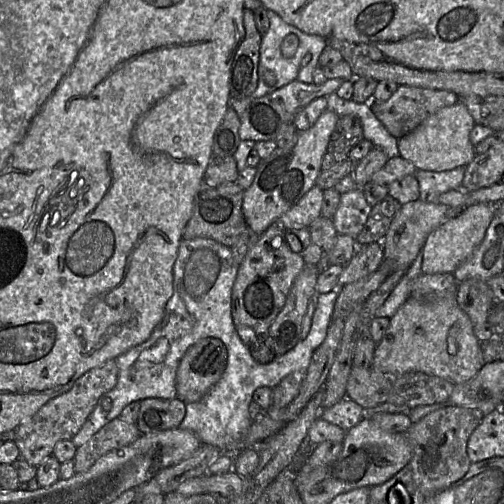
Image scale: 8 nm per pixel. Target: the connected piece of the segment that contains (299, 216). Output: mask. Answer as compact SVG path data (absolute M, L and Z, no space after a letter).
M312 187L279 218L279 225L284 230L308 228L321 216L323 195L319 187Z

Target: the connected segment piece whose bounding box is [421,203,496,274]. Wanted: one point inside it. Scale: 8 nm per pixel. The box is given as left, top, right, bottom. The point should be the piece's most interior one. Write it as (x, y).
(448, 246)

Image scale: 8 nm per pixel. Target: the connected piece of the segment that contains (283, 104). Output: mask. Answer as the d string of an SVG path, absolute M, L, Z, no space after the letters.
M296 79L269 94L254 99L240 117L240 139L254 142L275 140L283 128L293 124L294 118L301 109L318 97L336 93L343 82L344 80L341 79L327 79L322 85L315 85Z

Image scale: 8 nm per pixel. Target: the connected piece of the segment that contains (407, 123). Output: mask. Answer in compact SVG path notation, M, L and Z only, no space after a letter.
M399 85L391 97L383 102L371 101L371 109L387 131L399 139L415 130L427 117L442 107L451 106L460 100L452 91L428 89L407 85Z

